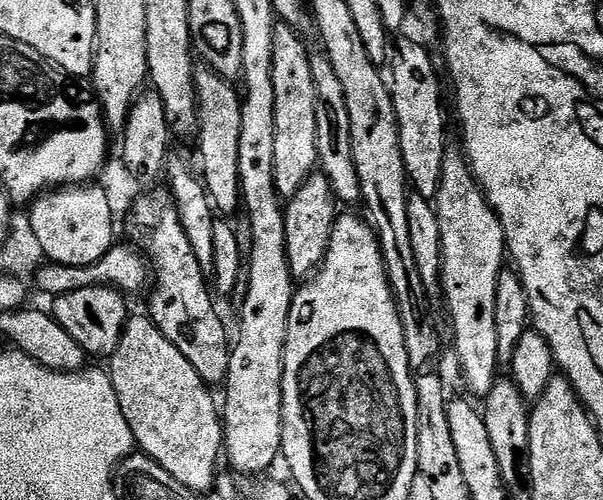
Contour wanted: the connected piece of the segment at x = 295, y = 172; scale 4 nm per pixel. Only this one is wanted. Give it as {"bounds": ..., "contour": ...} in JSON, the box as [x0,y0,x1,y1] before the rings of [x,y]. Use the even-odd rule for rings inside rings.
{"bounds":[273,24,317,200],"contour":[[[284,24],[273,28],[273,71],[275,84],[275,188],[282,199],[288,200],[299,192],[317,166],[315,148],[315,80],[311,76],[310,53],[305,52],[298,31]]]}

